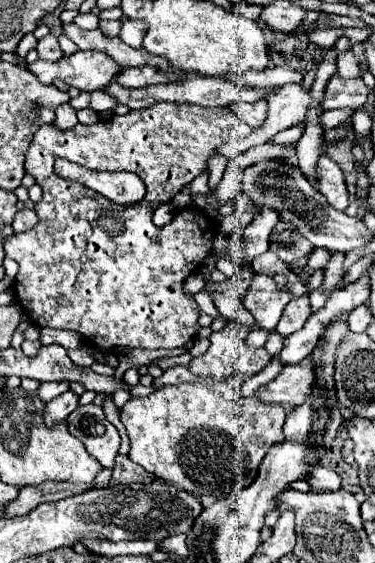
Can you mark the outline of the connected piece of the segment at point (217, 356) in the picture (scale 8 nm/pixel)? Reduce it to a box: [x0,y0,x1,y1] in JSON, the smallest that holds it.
[120,321,286,499]

